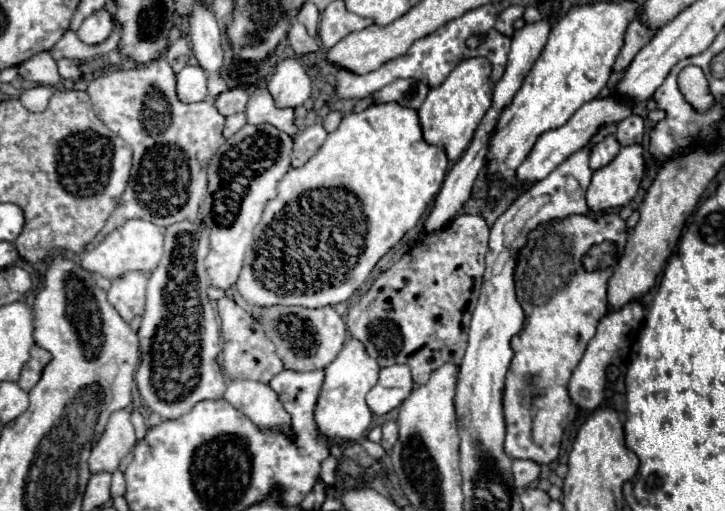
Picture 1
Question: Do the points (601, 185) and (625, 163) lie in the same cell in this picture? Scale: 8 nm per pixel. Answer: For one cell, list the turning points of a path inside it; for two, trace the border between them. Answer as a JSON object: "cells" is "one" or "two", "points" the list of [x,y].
{"cells":"one","points":[[614,174]]}

